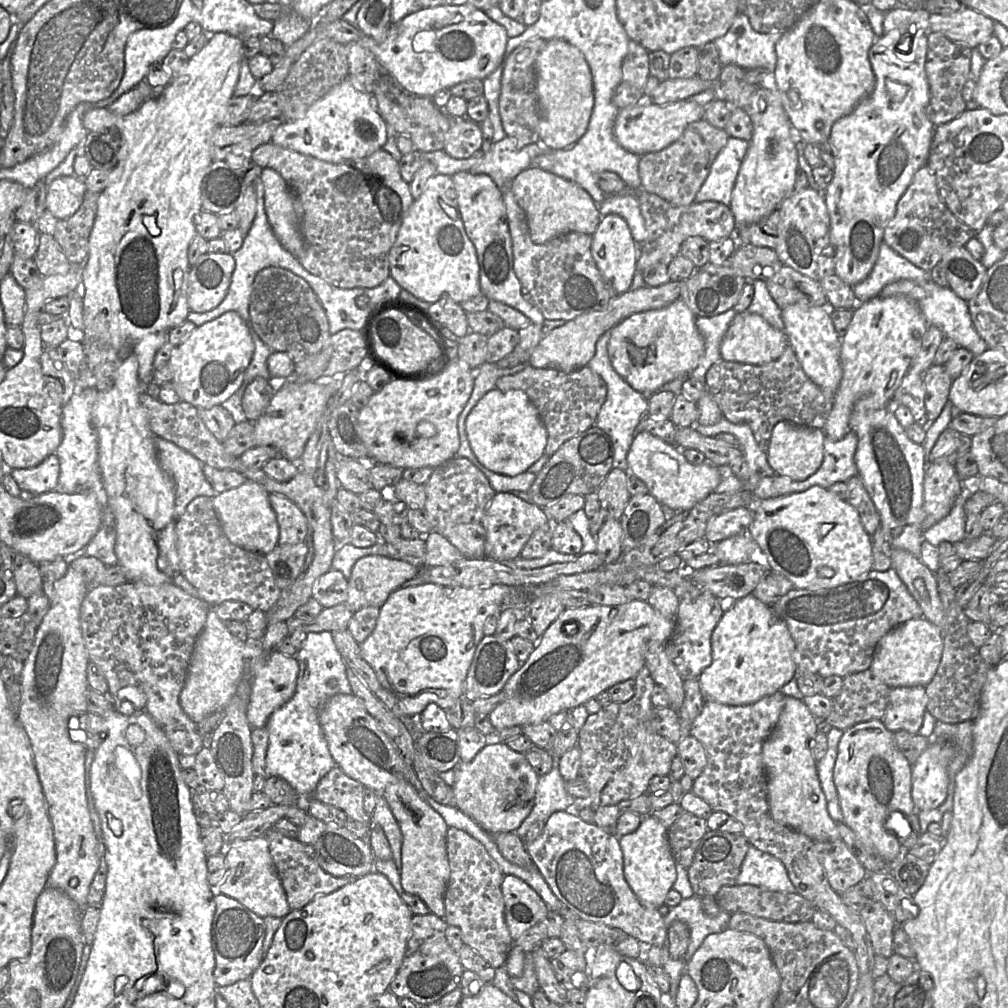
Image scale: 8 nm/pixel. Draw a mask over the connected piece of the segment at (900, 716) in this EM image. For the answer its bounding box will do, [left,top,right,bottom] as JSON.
[882,687,927,734]

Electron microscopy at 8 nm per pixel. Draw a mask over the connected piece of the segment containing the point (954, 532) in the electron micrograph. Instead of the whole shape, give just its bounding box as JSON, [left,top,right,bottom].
[923,492,967,546]

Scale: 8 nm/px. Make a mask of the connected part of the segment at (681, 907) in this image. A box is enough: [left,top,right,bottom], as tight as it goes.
[664,895,731,962]

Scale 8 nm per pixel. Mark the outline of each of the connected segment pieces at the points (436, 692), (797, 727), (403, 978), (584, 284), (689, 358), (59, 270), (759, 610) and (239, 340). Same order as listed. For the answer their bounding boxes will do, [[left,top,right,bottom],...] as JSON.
[[360,583,510,717],[762,695,841,841],[389,913,463,1006],[502,186,616,321],[608,298,705,397],[33,233,73,276],[698,594,796,706],[167,311,254,408]]

